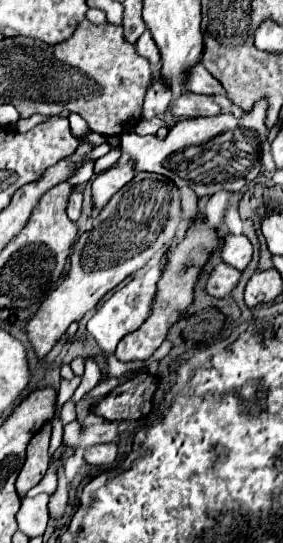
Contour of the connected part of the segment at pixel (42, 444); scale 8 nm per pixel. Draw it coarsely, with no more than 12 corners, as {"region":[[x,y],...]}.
{"region":[[52,424],[28,444],[26,464],[16,480],[20,498],[44,478]]}

